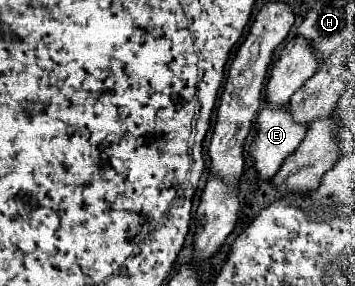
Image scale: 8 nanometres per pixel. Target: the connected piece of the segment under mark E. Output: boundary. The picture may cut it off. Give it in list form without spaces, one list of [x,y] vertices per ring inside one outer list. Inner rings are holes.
[[[265,106],[259,112],[255,122],[255,138],[251,142],[251,158],[253,158],[253,166],[259,180],[271,180],[277,174],[277,170],[281,168],[281,162],[289,154],[293,154],[293,150],[297,150],[297,146],[301,144],[305,132],[307,132],[307,126],[301,126],[301,124],[297,126],[297,122],[293,122],[287,108]]]

